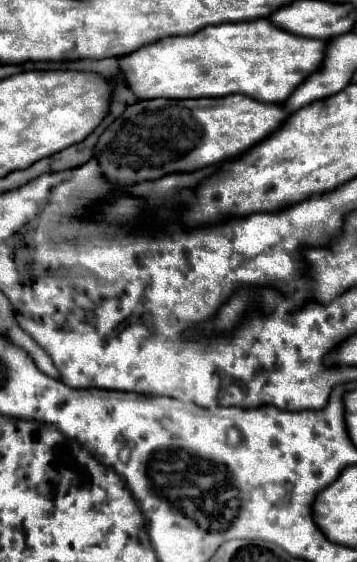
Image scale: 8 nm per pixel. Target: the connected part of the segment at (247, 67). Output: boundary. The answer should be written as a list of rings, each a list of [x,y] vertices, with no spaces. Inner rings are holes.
[[[268,19],[222,23],[204,27],[194,35],[166,37],[118,59],[128,89],[138,99],[200,99],[244,93],[260,103],[284,103],[284,99],[324,59],[326,41],[304,39],[274,27]]]

